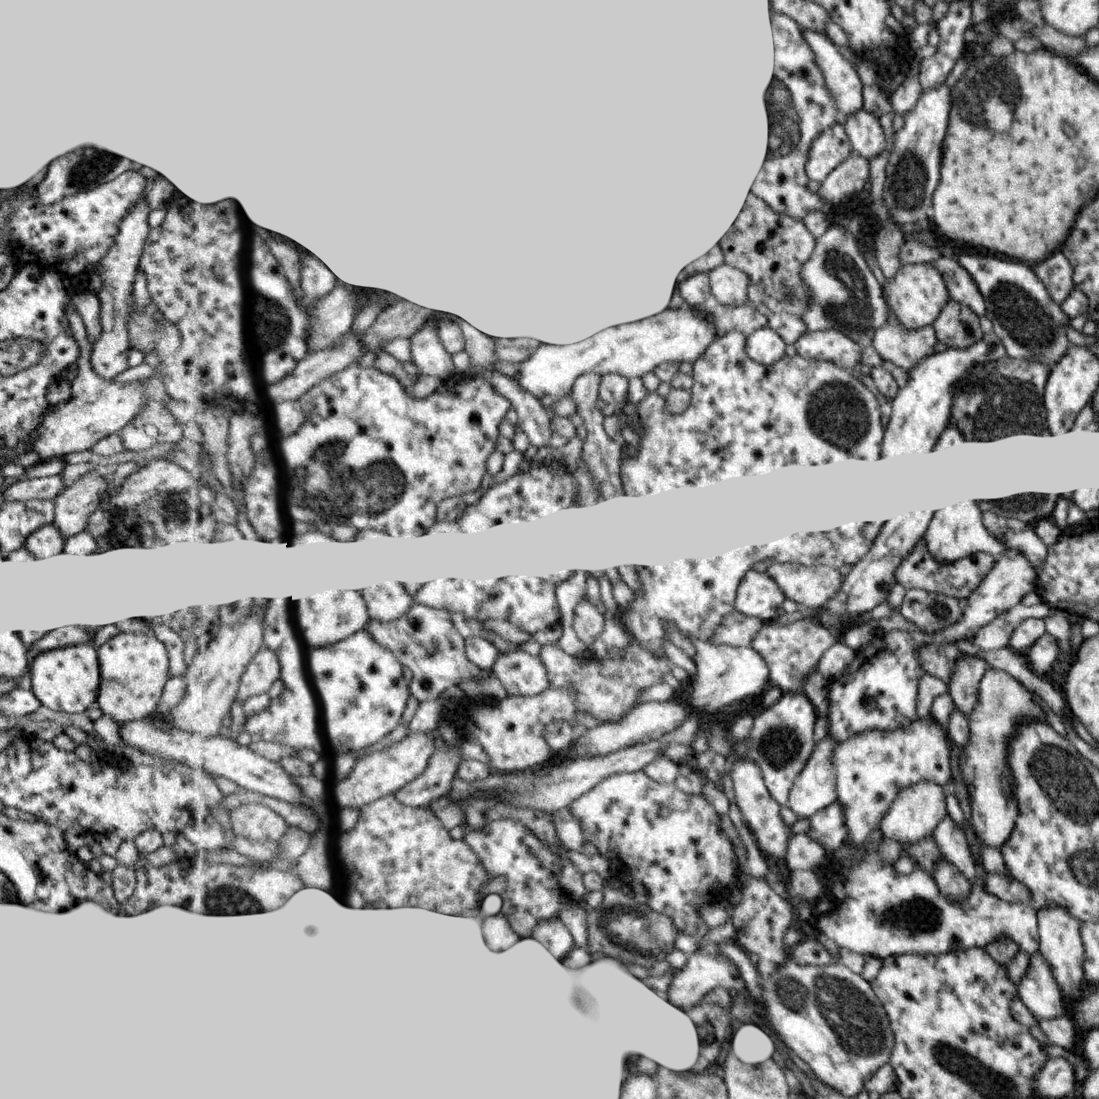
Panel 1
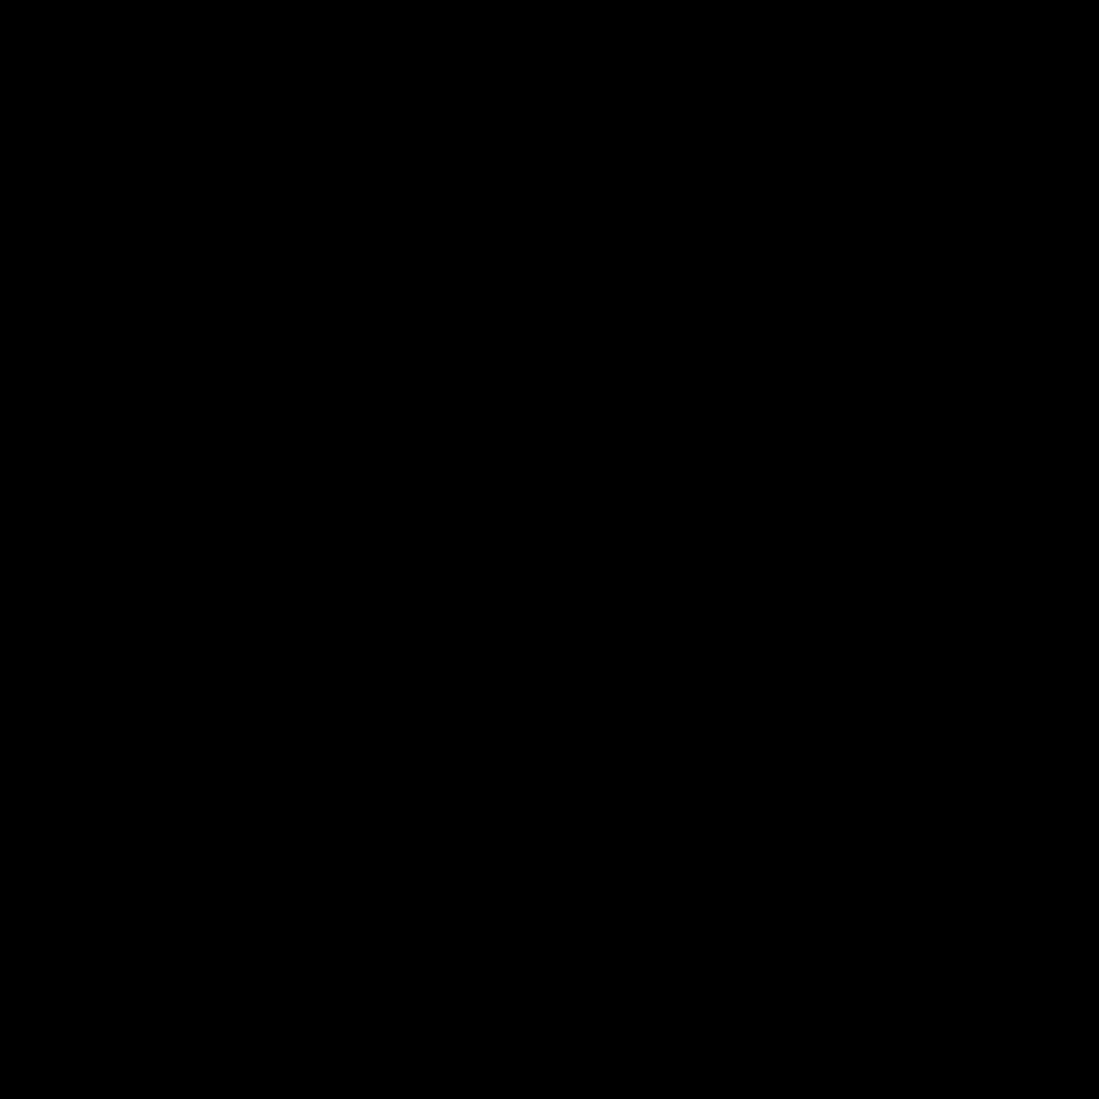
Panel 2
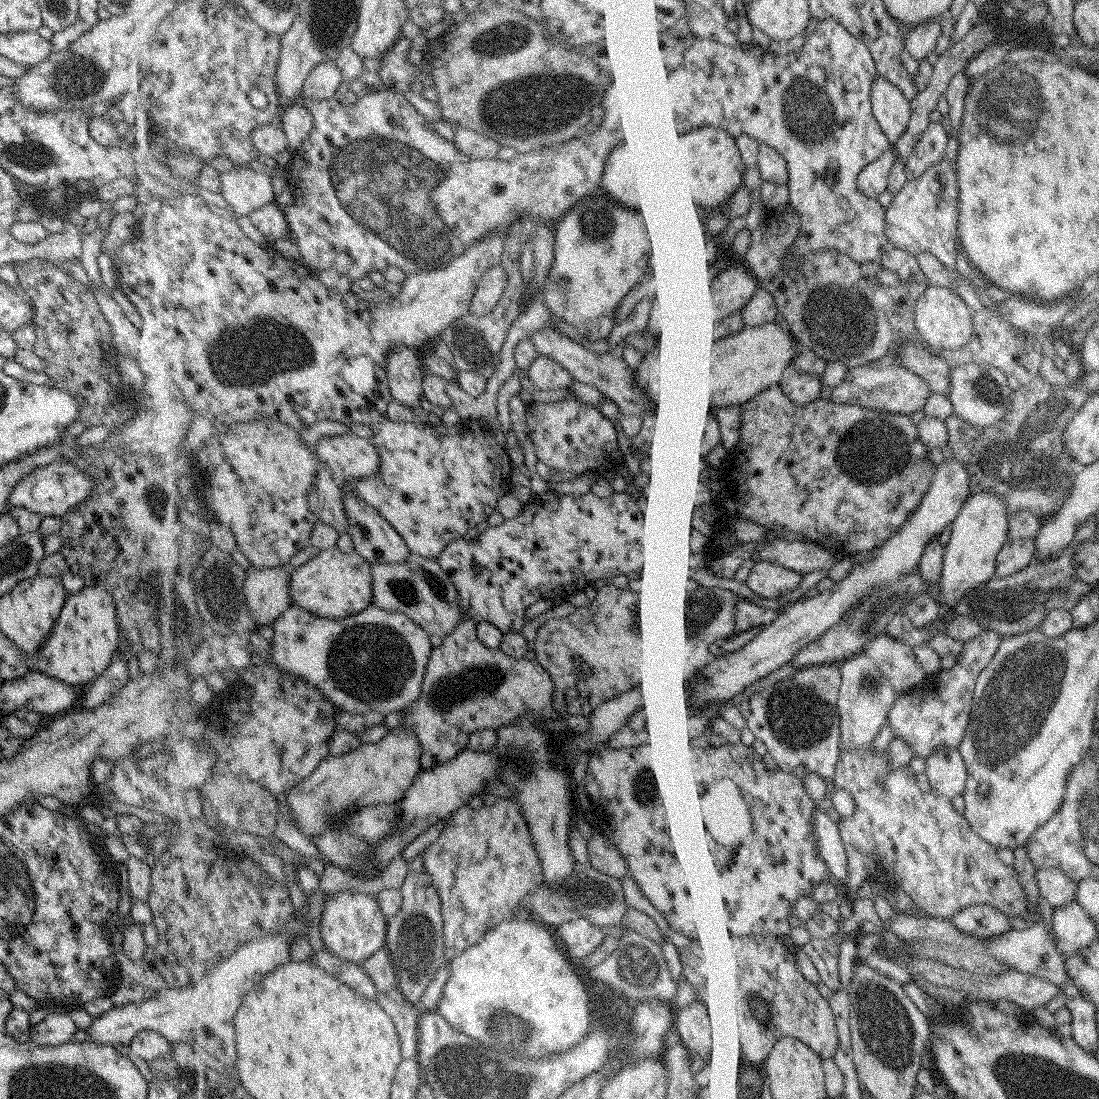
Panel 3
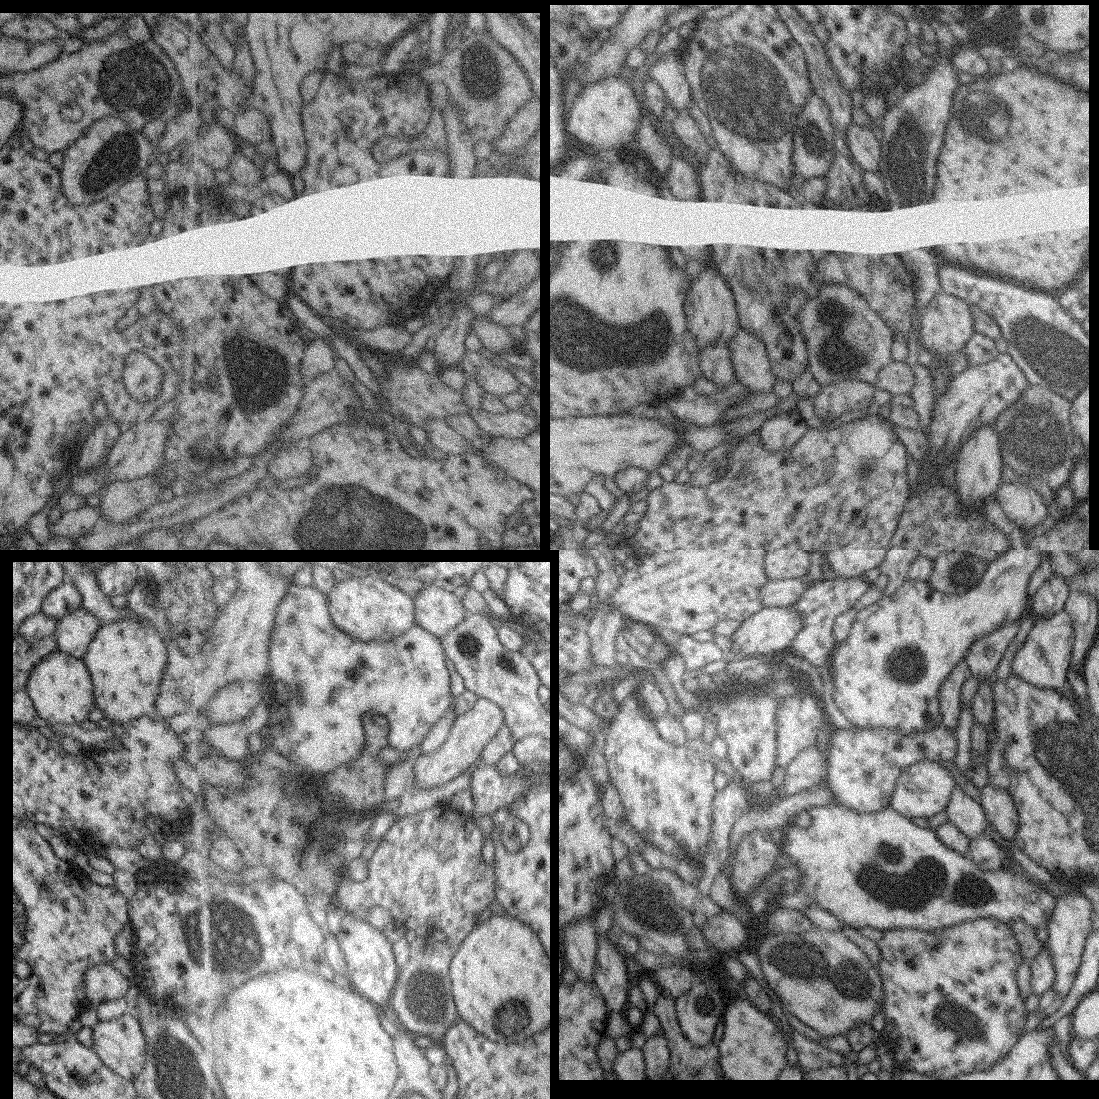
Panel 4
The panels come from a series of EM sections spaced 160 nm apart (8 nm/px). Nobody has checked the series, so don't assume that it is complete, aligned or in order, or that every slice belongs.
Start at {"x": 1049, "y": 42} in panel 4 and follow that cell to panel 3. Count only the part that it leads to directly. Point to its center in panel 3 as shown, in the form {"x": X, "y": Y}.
{"x": 1098, "y": 24}

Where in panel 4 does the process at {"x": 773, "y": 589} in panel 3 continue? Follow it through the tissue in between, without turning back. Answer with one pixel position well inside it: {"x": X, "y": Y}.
{"x": 787, "y": 562}

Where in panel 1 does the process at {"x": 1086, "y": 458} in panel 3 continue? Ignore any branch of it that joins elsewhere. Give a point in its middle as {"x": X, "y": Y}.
{"x": 1073, "y": 380}

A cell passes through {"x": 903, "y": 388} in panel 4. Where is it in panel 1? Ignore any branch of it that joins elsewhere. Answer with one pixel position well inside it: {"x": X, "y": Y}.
{"x": 905, "y": 348}

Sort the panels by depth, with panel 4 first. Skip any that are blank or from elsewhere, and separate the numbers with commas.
4, 1, 3

